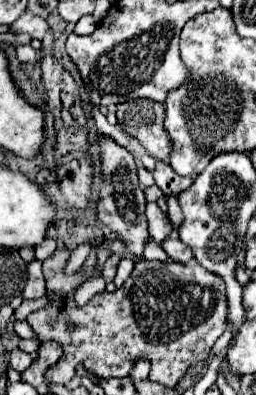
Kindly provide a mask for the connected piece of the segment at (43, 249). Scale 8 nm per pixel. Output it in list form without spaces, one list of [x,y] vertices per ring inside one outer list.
[[[45,233],[43,241],[35,247],[35,257],[37,257],[39,261],[43,261],[43,259],[47,259],[53,251],[55,251],[55,239],[53,239],[49,233]]]

